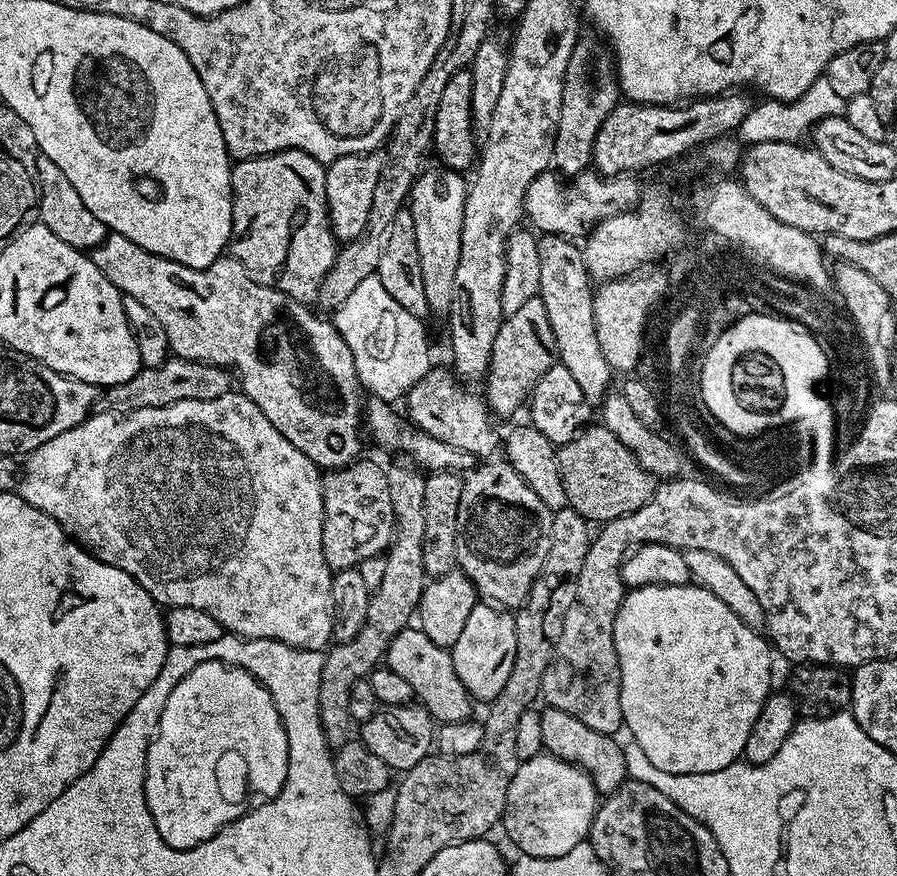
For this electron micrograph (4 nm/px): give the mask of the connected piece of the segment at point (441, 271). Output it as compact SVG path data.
M443 166L425 167L414 182L410 207L414 234L418 238L418 262L422 262L422 290L426 290L429 313L447 314L452 309L458 254L462 254L462 214L469 185L461 173Z

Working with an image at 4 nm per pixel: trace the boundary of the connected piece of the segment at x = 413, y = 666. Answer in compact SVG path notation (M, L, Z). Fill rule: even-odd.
M418 626L406 627L392 637L384 651L383 663L410 685L413 697L431 714L437 725L462 722L473 715L472 695L466 686L462 686L462 680L454 671L451 651L438 646L438 642L430 642Z

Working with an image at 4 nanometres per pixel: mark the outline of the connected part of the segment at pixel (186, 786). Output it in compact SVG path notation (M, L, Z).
M211 660L202 662L170 690L170 698L166 698L166 710L162 710L162 718L158 722L156 735L152 737L152 744L148 748L148 757L144 763L144 793L146 794L146 806L152 815L154 826L158 834L172 848L178 851L187 848L197 848L202 842L214 838L230 822L234 822L243 816L248 804L248 791L257 792L260 798L277 796L286 782L288 773L288 743L286 742L286 730L282 726L282 718L278 718L278 710L274 706L274 698L270 698L267 690L261 686L244 668L237 668L235 663L224 660Z

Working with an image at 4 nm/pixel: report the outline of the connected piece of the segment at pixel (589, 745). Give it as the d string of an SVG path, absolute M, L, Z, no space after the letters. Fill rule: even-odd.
M545 707L540 712L542 718L542 742L544 752L549 756L556 756L568 764L581 768L590 779L597 793L607 794L618 790L628 776L624 761L623 747L613 737L602 734L598 730L590 730L586 722L578 722L574 714L566 714L566 710Z

